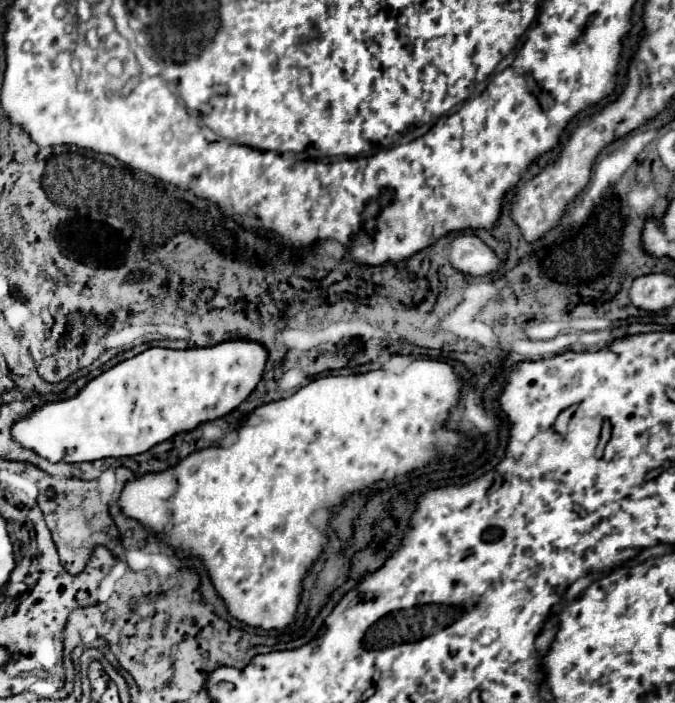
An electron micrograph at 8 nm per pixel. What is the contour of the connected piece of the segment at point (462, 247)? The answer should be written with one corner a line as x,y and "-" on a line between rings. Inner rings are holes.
463,233
451,243
451,265
465,275
491,275
499,269
497,255
479,237

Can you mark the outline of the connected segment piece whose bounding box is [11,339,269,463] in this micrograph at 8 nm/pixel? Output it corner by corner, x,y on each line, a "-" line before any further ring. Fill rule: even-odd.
233,339
223,341
215,347
185,351
153,347
103,371
101,375
91,379
77,395
33,407
29,415
11,425
11,439
13,443
35,451
51,463
61,461
61,443
65,443
63,463
139,455
179,433
193,431
201,423
225,417
227,413
237,409
261,381
267,357
269,351
265,349
265,345
253,339

